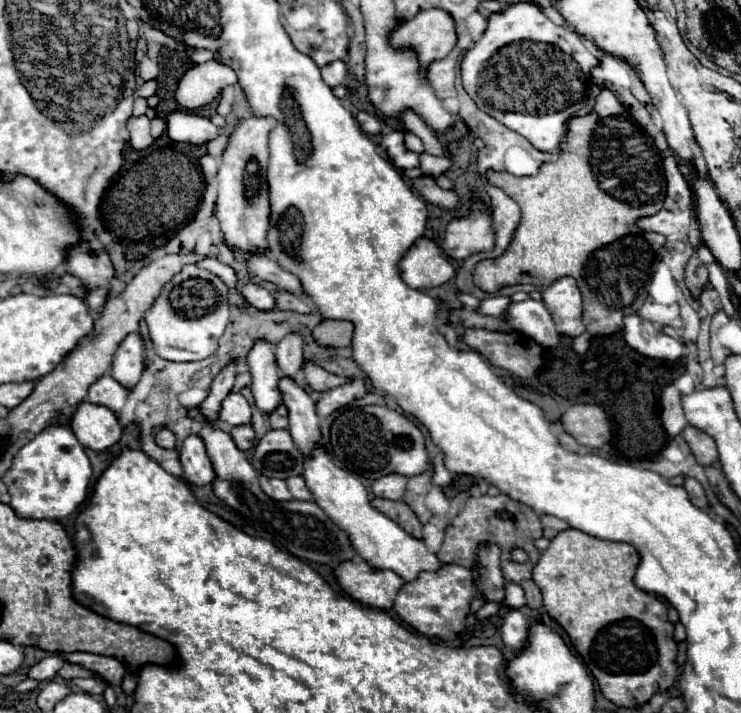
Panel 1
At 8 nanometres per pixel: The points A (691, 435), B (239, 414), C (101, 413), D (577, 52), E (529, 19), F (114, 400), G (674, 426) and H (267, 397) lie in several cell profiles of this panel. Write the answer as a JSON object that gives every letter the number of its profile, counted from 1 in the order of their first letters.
{"A":1,"B":2,"C":3,"D":4,"E":4,"F":5,"G":6,"H":7}

